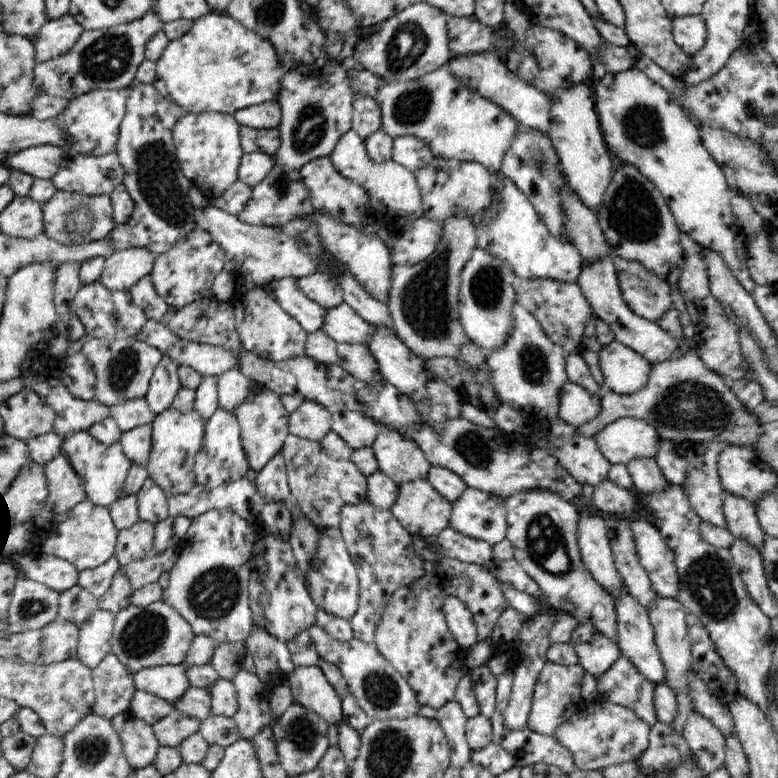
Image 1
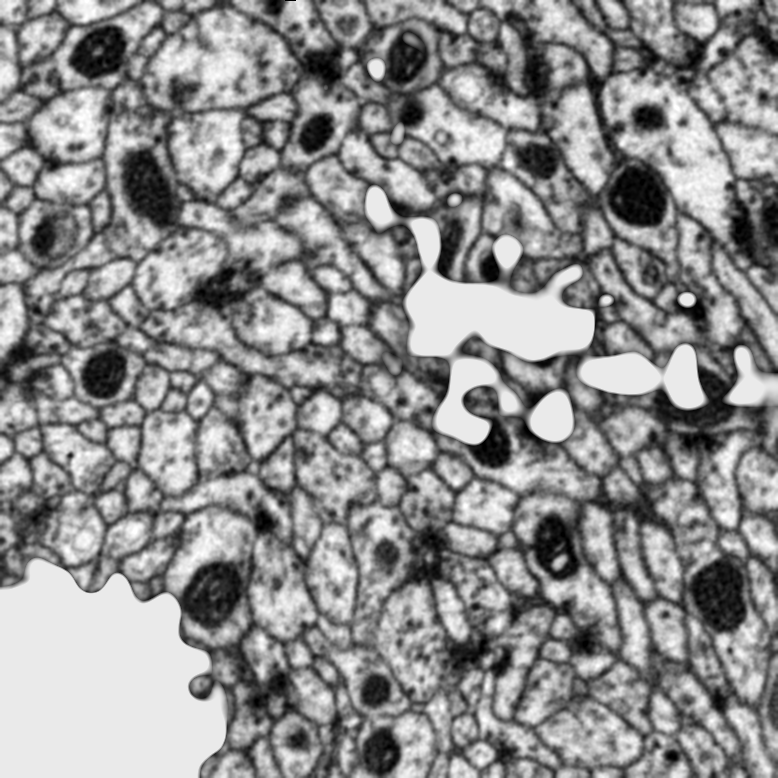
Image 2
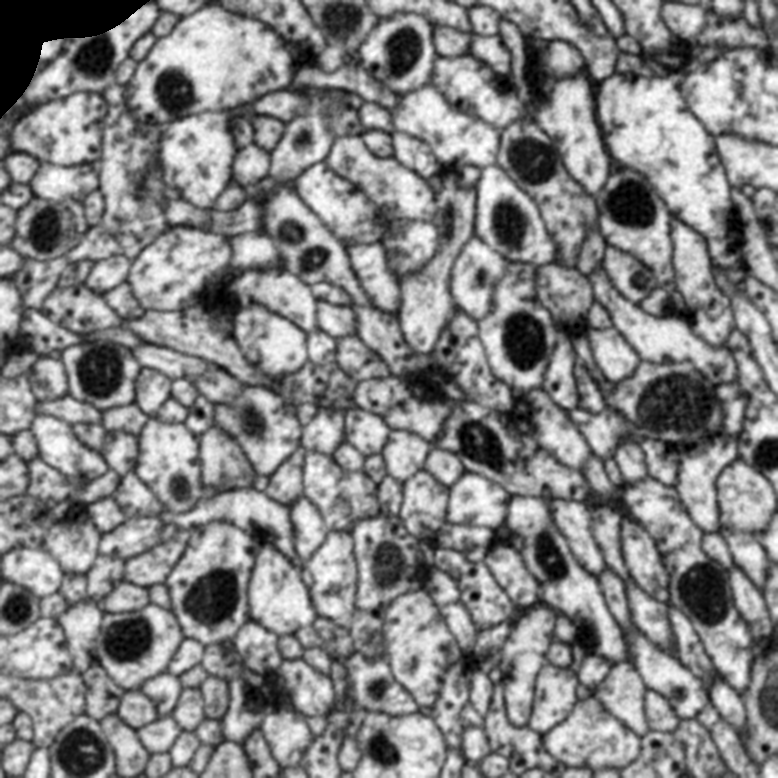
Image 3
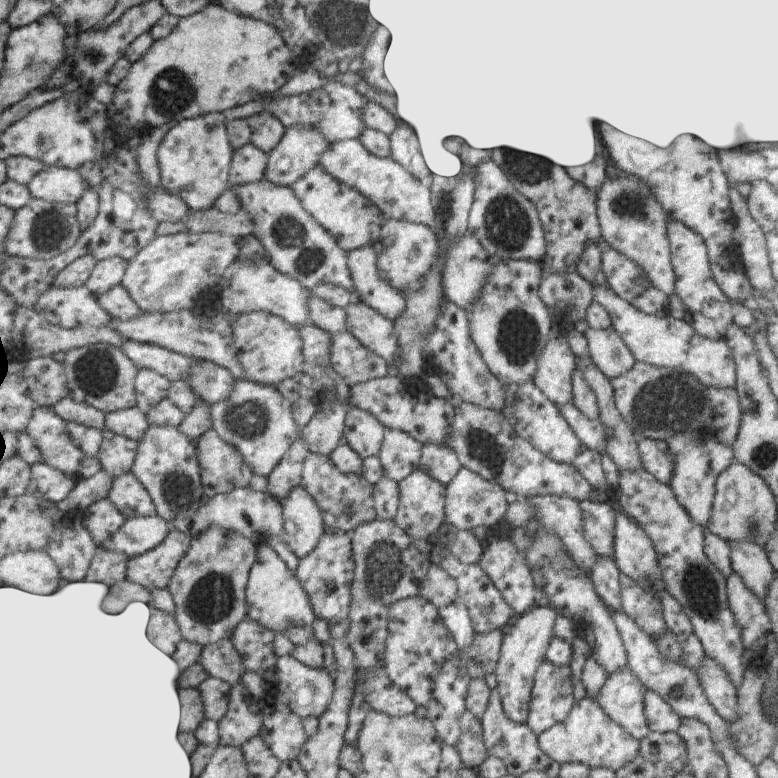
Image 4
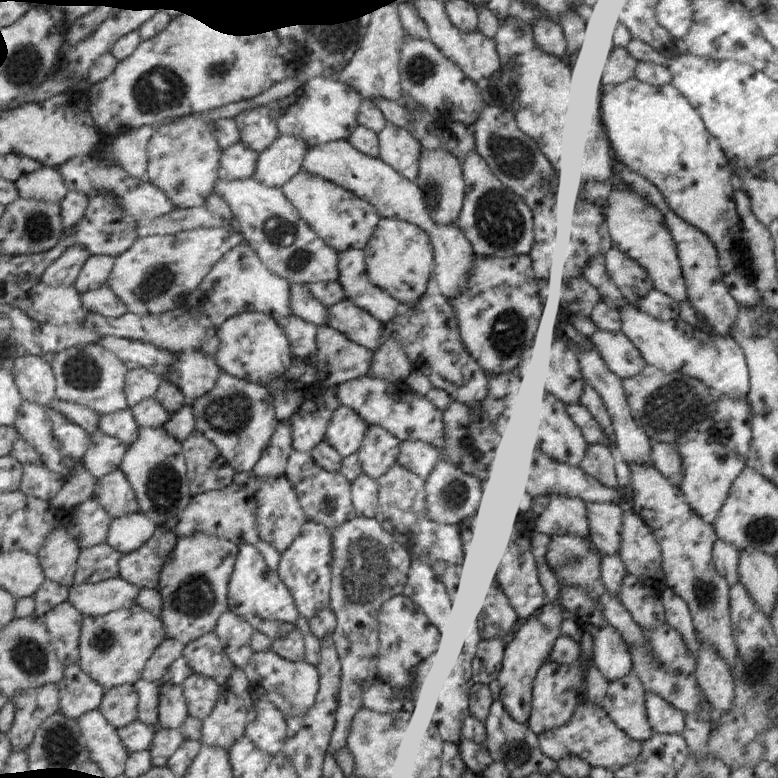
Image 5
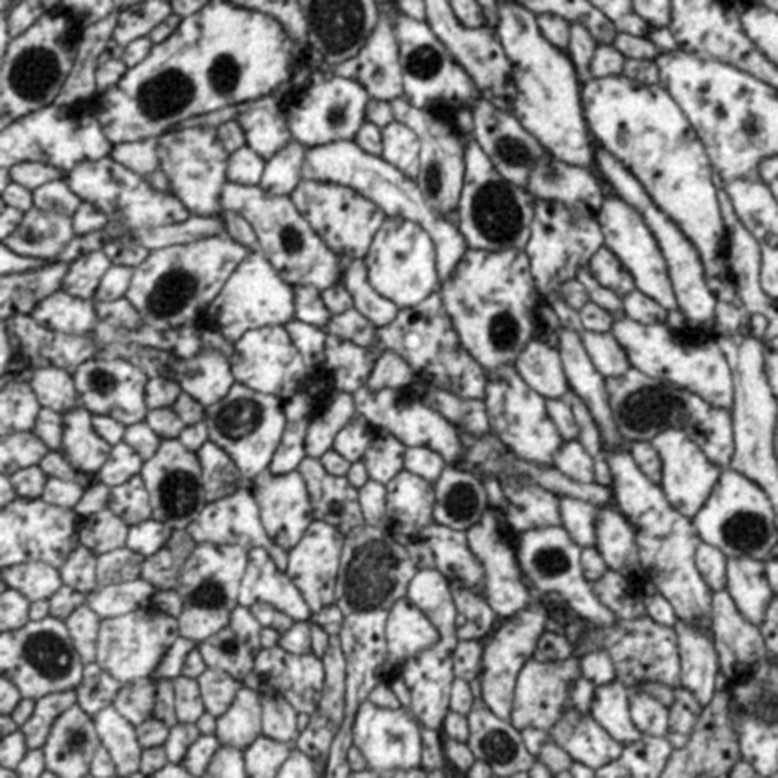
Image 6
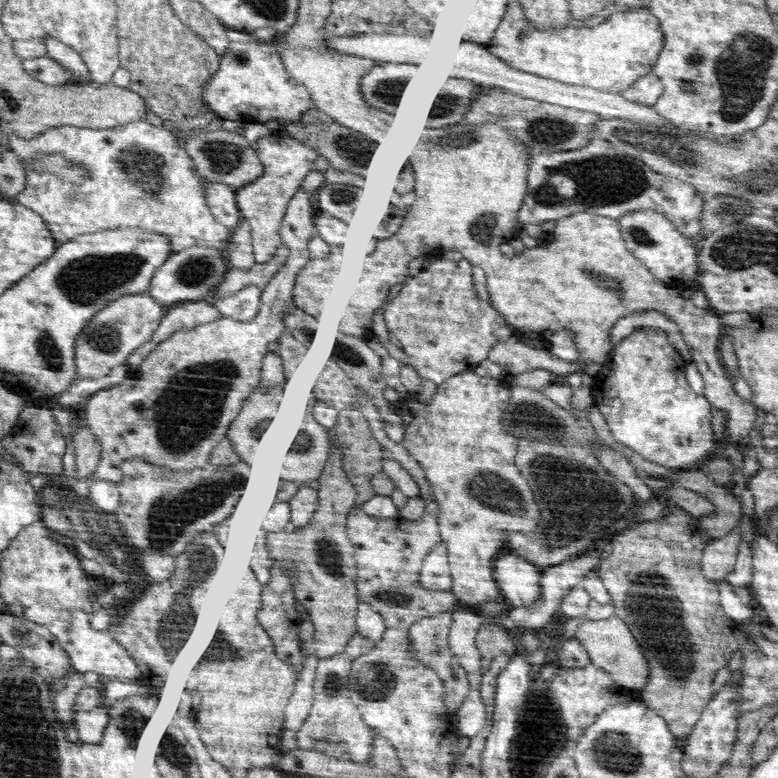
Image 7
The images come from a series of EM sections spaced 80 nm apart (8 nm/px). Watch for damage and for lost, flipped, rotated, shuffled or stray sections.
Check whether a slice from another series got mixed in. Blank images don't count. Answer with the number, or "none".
7

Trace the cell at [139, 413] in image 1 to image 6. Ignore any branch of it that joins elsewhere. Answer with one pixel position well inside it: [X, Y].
[145, 442]

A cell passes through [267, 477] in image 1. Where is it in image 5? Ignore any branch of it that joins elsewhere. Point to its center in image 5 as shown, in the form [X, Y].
[273, 464]

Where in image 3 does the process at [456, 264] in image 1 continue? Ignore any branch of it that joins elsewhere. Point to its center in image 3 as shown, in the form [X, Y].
[427, 303]

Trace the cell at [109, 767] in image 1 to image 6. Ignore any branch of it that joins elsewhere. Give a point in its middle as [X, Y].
[73, 741]

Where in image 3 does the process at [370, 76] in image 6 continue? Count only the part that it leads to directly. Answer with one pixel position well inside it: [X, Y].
[399, 52]

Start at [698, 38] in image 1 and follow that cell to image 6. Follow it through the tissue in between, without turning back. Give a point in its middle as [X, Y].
[653, 3]

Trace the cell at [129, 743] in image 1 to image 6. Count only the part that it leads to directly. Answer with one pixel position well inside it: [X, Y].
[118, 737]

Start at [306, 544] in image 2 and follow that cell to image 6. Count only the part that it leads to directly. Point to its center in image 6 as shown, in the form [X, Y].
[285, 505]

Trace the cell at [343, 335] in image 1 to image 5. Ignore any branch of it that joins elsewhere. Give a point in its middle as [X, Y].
[305, 306]

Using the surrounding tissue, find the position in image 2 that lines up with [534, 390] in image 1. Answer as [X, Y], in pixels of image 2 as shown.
[549, 371]

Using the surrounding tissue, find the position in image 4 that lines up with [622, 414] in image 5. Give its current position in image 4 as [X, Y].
[607, 410]

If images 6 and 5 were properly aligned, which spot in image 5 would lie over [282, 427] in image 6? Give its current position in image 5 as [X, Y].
[268, 420]

